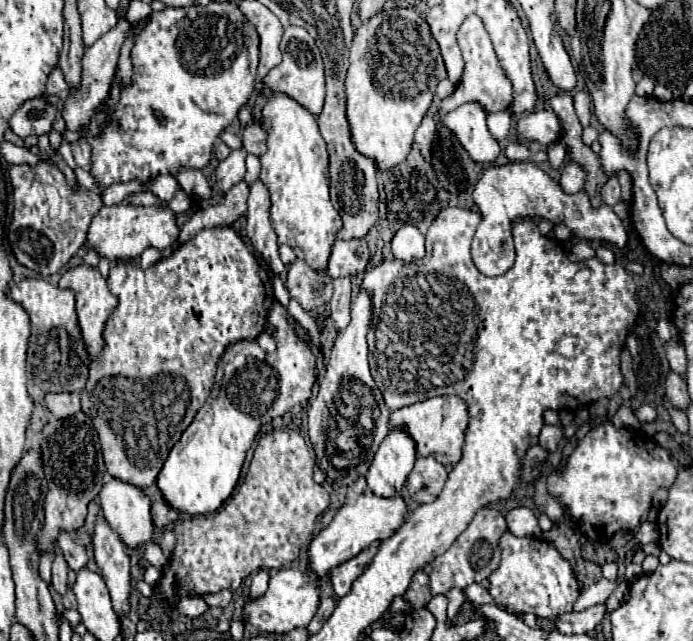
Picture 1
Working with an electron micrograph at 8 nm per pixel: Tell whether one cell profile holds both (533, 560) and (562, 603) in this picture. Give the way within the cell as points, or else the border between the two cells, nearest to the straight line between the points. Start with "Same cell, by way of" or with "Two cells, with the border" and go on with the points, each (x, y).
Same cell, by way of (549, 579)

